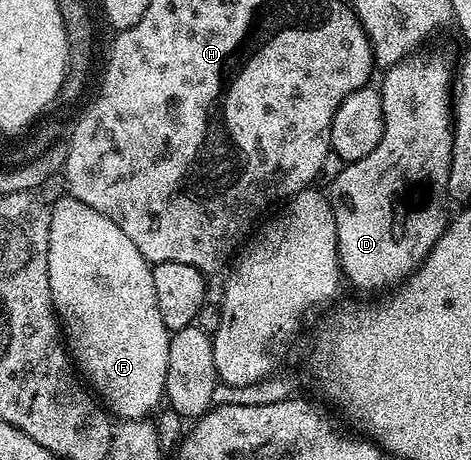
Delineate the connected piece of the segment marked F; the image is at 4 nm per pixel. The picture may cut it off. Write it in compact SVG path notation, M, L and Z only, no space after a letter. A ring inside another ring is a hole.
M63 195L49 210L48 283L54 296L55 314L68 338L73 364L115 418L127 421L149 418L164 401L171 335L171 330L164 327L164 319L160 319L160 307L156 307L151 262L140 255L136 243L112 219L100 215L100 211L92 211L88 203Z

